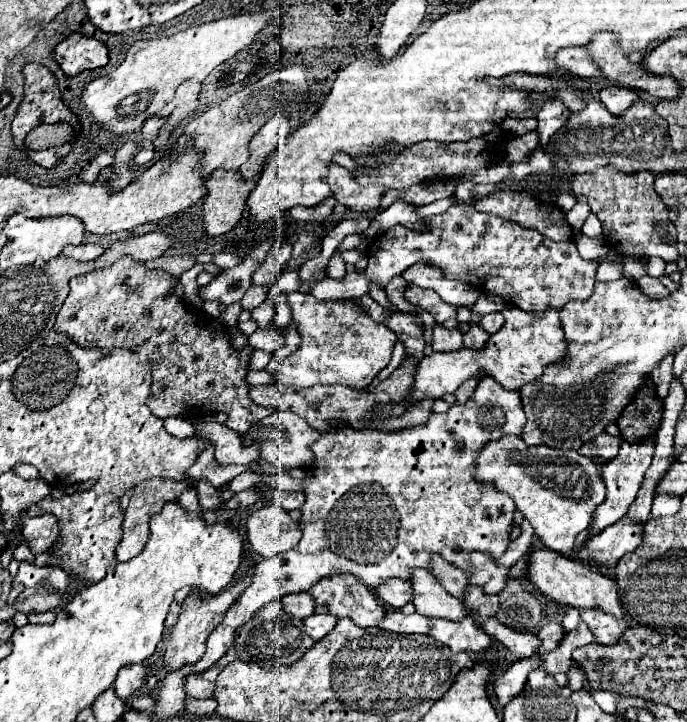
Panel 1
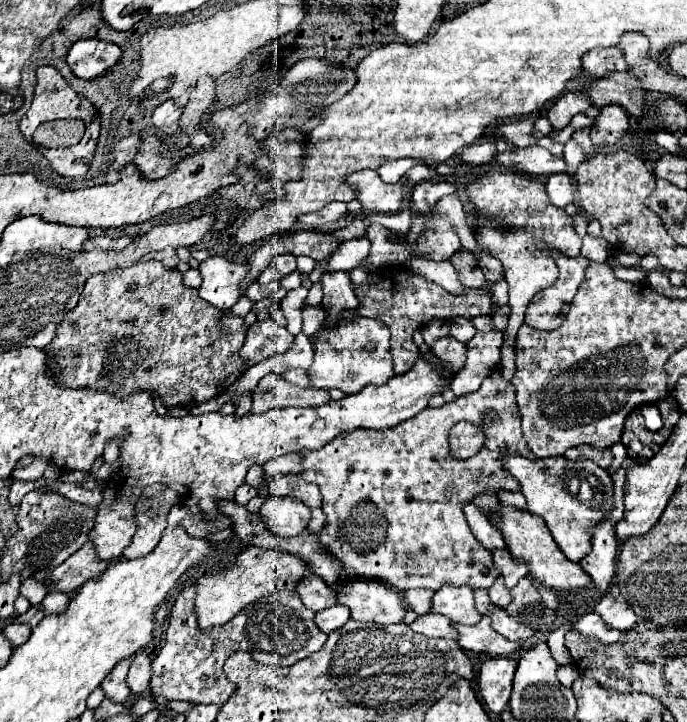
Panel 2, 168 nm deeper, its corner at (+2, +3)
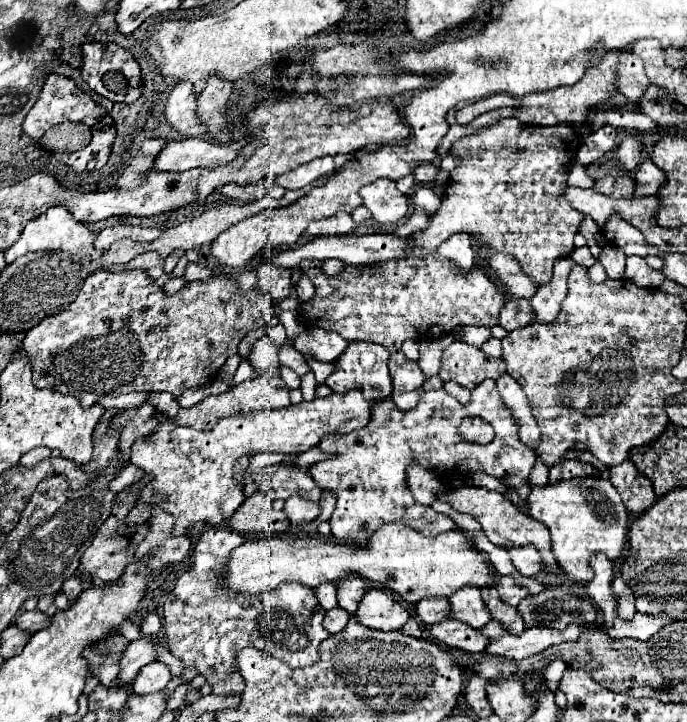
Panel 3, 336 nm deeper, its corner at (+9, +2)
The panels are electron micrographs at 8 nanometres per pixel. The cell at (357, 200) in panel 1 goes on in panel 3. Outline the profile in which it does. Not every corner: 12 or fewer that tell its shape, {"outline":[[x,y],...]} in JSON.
{"outline":[[395,181],[361,187],[363,205],[379,223],[407,215],[407,197]]}

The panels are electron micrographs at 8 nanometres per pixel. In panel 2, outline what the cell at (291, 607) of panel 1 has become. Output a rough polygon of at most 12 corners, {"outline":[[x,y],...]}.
{"outline":[[316,574],[298,584],[306,608],[320,612],[338,604],[330,586]]}

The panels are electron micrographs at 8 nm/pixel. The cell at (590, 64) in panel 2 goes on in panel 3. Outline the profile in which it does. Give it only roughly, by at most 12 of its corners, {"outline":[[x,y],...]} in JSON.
{"outline":[[619,53],[617,89],[639,101],[649,87],[643,61]]}

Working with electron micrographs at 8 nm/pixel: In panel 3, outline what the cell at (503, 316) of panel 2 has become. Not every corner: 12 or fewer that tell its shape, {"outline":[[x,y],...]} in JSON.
{"outline":[[509,299],[499,313],[507,331],[531,325],[533,309],[525,299]]}

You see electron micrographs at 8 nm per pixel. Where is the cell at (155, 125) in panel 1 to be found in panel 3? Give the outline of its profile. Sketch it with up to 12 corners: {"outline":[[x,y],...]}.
{"outline":[[191,83],[175,85],[165,119],[183,137],[207,131],[195,115]]}

